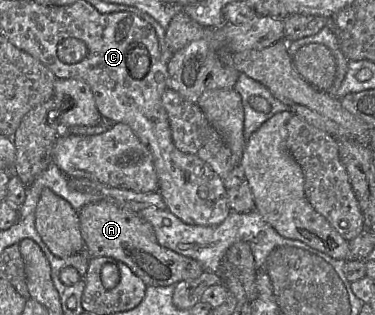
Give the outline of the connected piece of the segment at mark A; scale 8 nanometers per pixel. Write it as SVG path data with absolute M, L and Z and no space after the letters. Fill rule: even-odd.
M105 199L85 205L79 211L85 251L90 258L108 257L124 263L147 286L170 286L198 278L205 272L195 259L161 246L152 225L137 213Z

